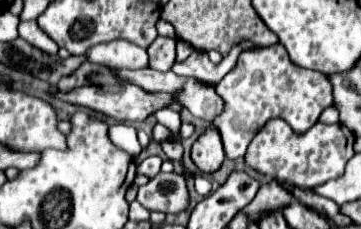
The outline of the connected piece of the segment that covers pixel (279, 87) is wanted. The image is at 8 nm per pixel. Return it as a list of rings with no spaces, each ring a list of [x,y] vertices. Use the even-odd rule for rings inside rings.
[[[282,44],[242,52],[228,76],[216,84],[216,92],[224,100],[224,112],[216,116],[214,126],[222,136],[226,158],[232,160],[246,154],[254,134],[270,118],[282,118],[296,134],[304,134],[318,122],[320,112],[332,106],[332,86],[328,78],[320,72],[298,68],[288,58],[288,52],[282,48]]]

